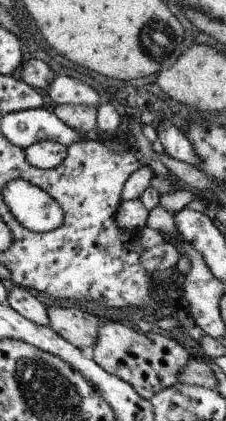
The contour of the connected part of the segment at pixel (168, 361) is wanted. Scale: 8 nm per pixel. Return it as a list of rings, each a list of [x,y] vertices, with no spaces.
[[[103,319],[96,330],[96,341],[92,346],[93,362],[108,375],[126,382],[141,398],[149,400],[160,390],[178,382],[181,369],[191,359],[183,345],[174,339],[153,333],[137,330],[126,322]]]

